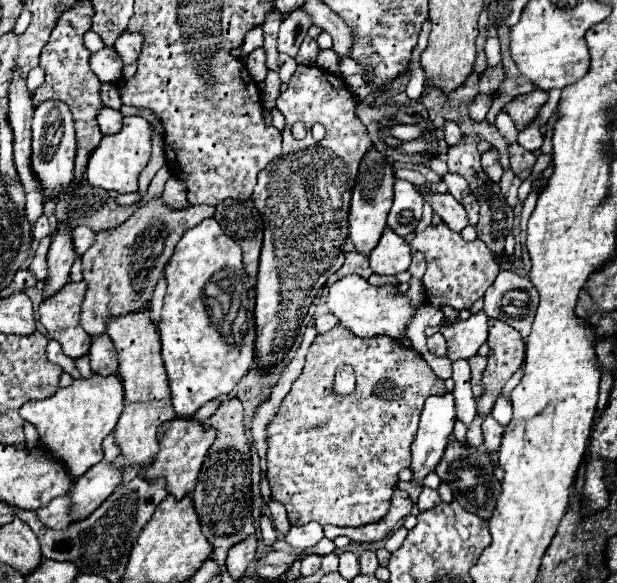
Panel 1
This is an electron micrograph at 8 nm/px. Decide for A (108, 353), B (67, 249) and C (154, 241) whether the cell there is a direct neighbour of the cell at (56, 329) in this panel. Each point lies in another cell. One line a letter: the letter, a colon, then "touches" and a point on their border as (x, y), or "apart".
A: touches (89, 344)
B: touches (58, 291)
C: touches (80, 309)

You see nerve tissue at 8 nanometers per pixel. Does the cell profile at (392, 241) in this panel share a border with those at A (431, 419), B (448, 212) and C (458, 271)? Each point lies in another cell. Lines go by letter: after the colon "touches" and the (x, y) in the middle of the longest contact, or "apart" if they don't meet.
A: apart
B: apart
C: touches (409, 244)

